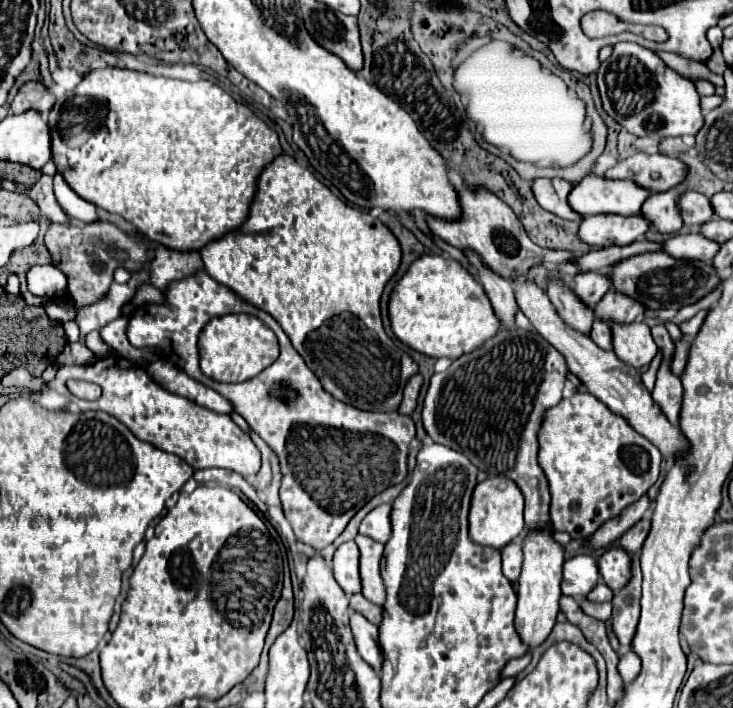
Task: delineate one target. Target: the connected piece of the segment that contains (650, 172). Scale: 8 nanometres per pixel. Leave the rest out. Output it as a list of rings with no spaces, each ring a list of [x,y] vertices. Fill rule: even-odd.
[[[634,154],[630,158],[618,160],[606,170],[604,178],[628,178],[648,192],[666,192],[680,184],[686,176],[686,166],[678,158],[664,154]]]

